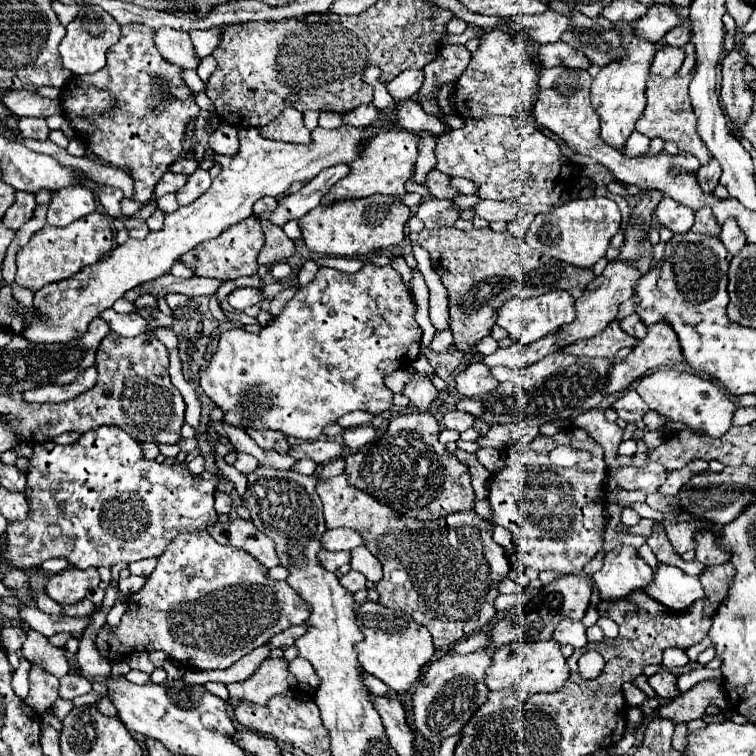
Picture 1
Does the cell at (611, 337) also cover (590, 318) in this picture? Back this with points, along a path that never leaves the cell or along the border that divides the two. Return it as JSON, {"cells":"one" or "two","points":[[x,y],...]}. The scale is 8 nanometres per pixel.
{"cells":"two","points":[[565,345],[573,341],[577,342],[578,340],[592,338],[592,336],[596,336],[596,334],[605,330],[610,322],[617,319]]}

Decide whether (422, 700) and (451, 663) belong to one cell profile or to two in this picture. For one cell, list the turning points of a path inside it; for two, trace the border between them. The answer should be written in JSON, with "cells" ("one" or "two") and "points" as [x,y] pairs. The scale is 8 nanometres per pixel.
{"cells":"one","points":[[438,682]]}

